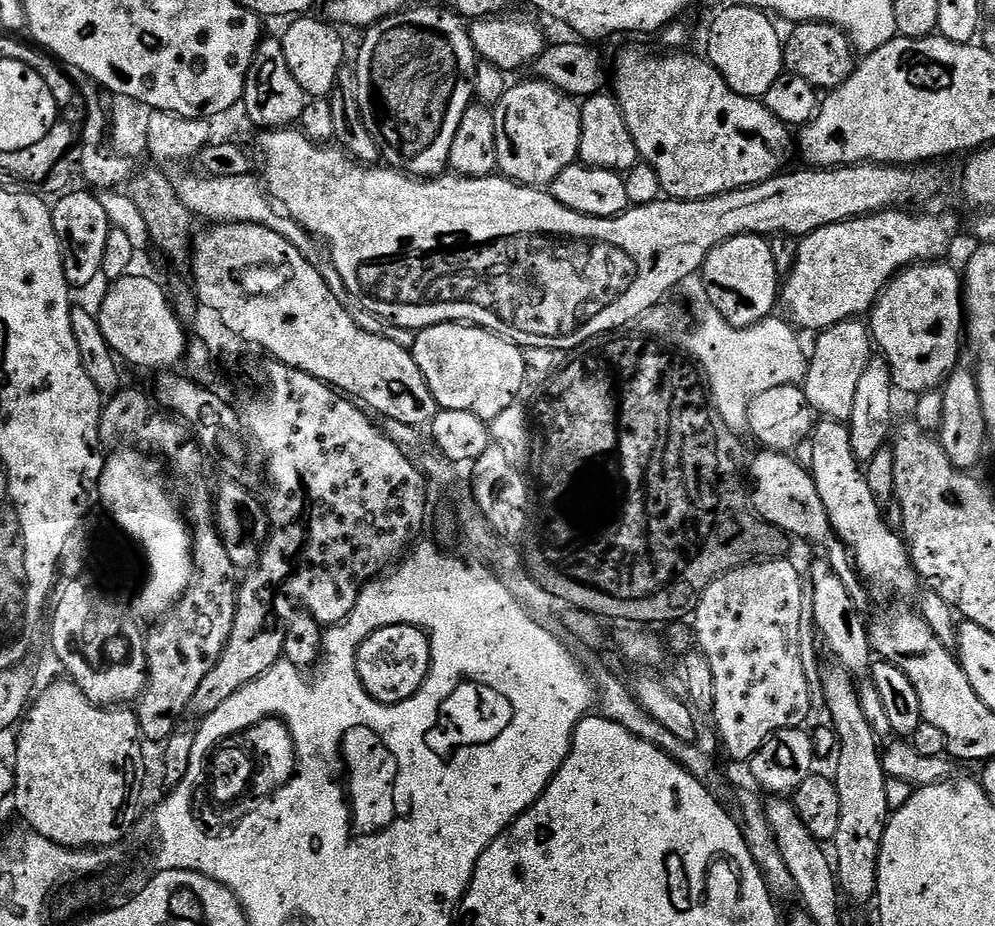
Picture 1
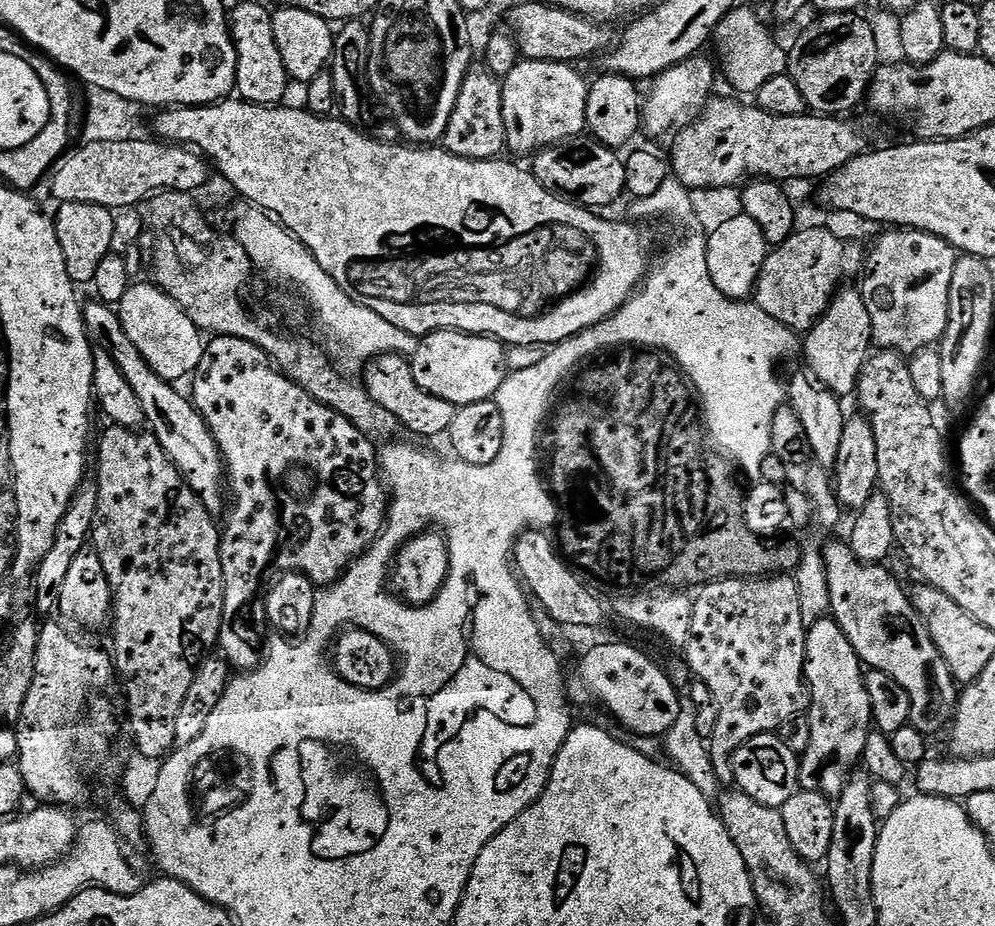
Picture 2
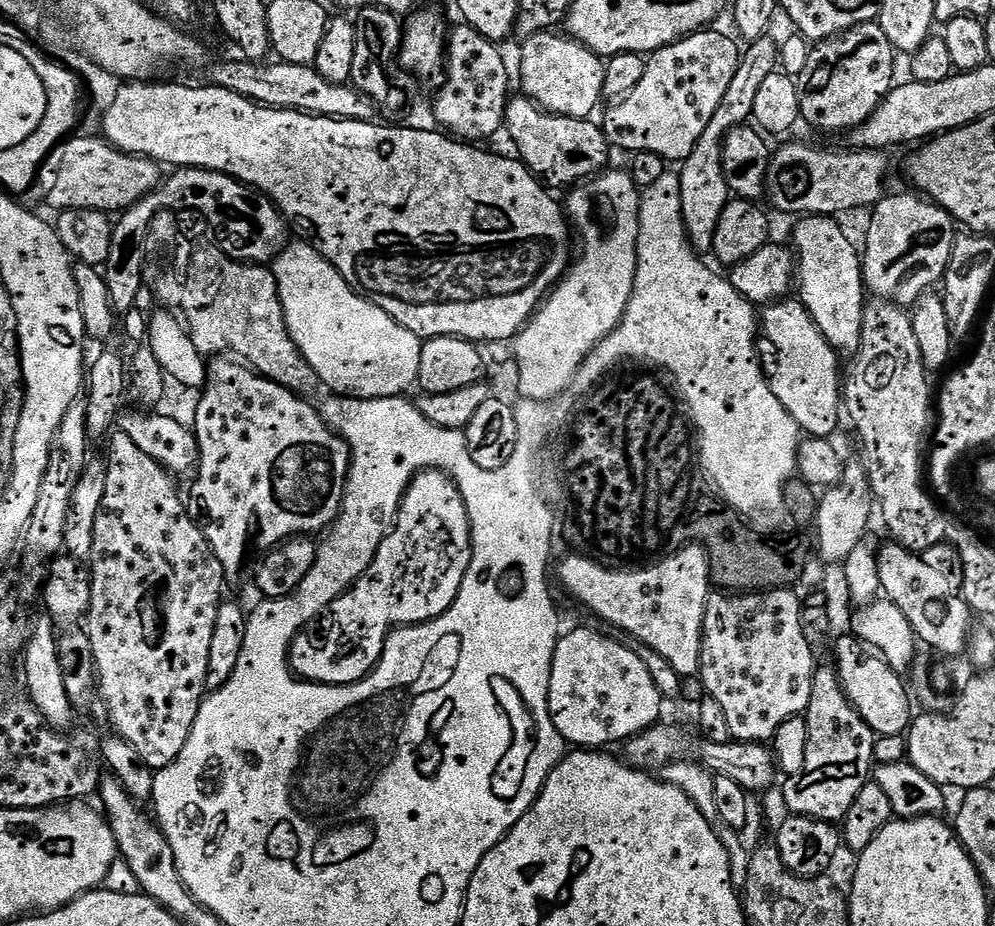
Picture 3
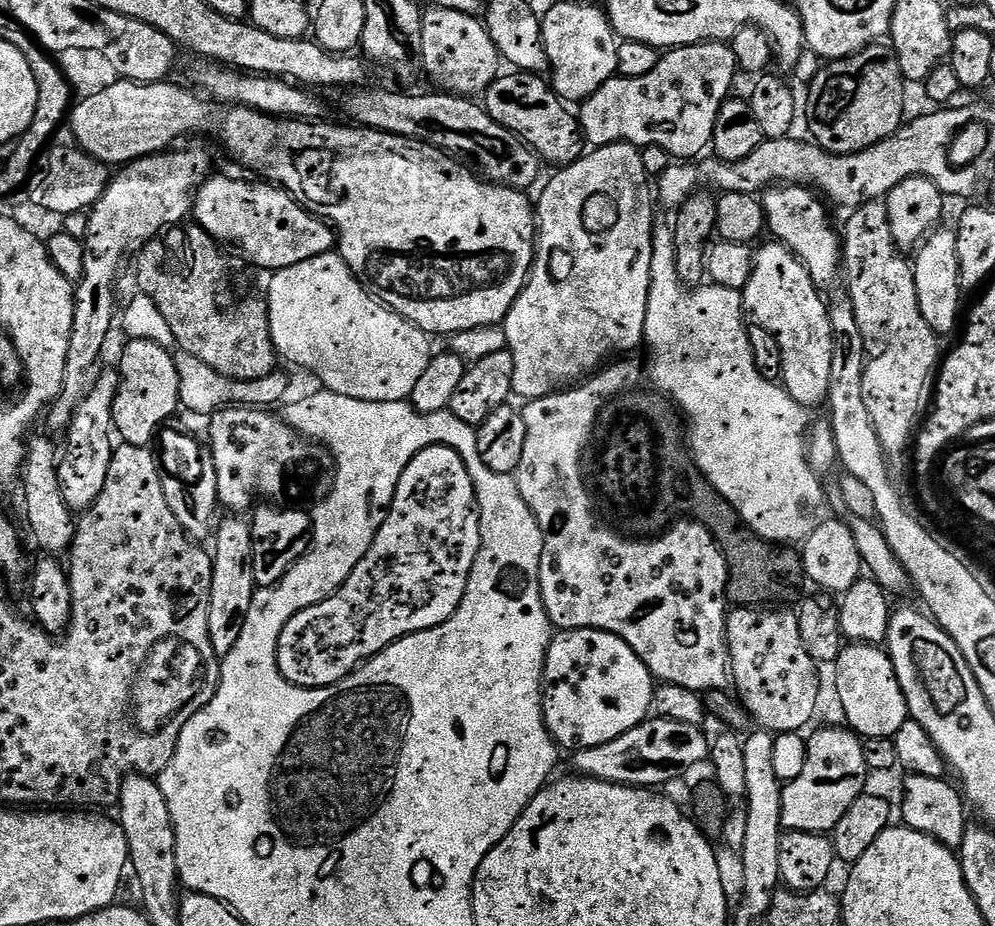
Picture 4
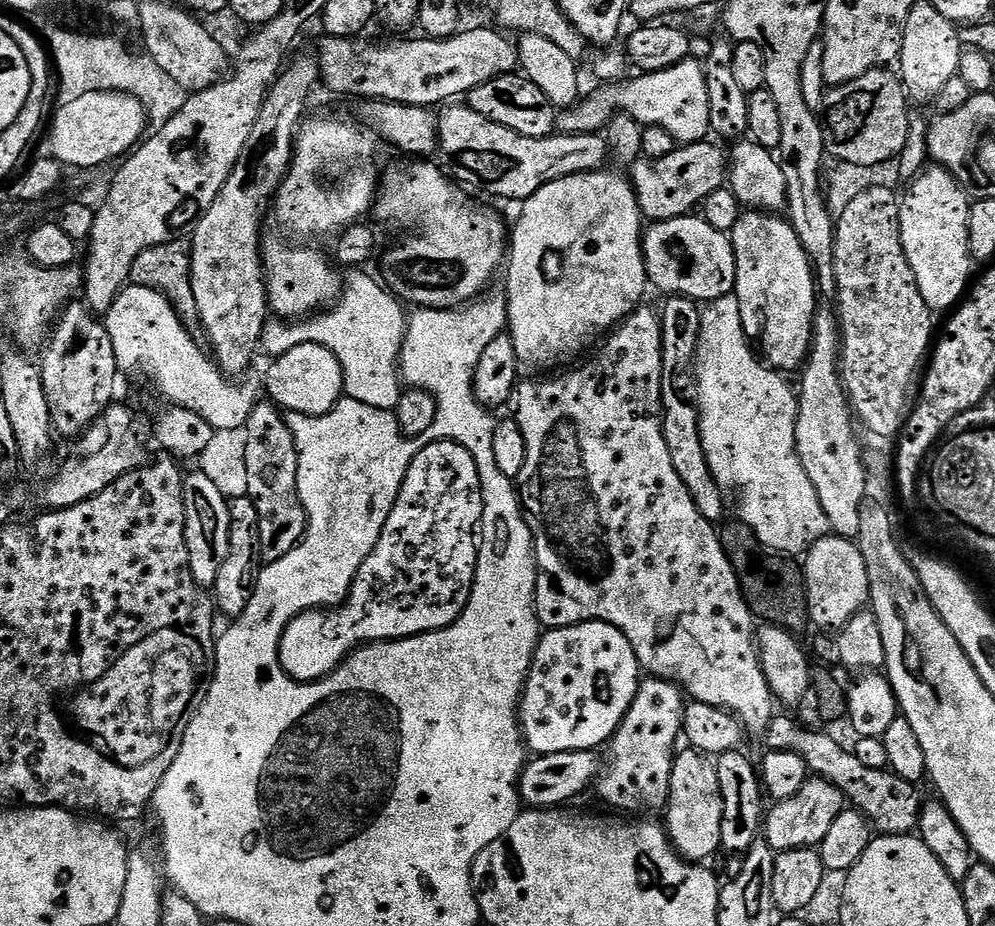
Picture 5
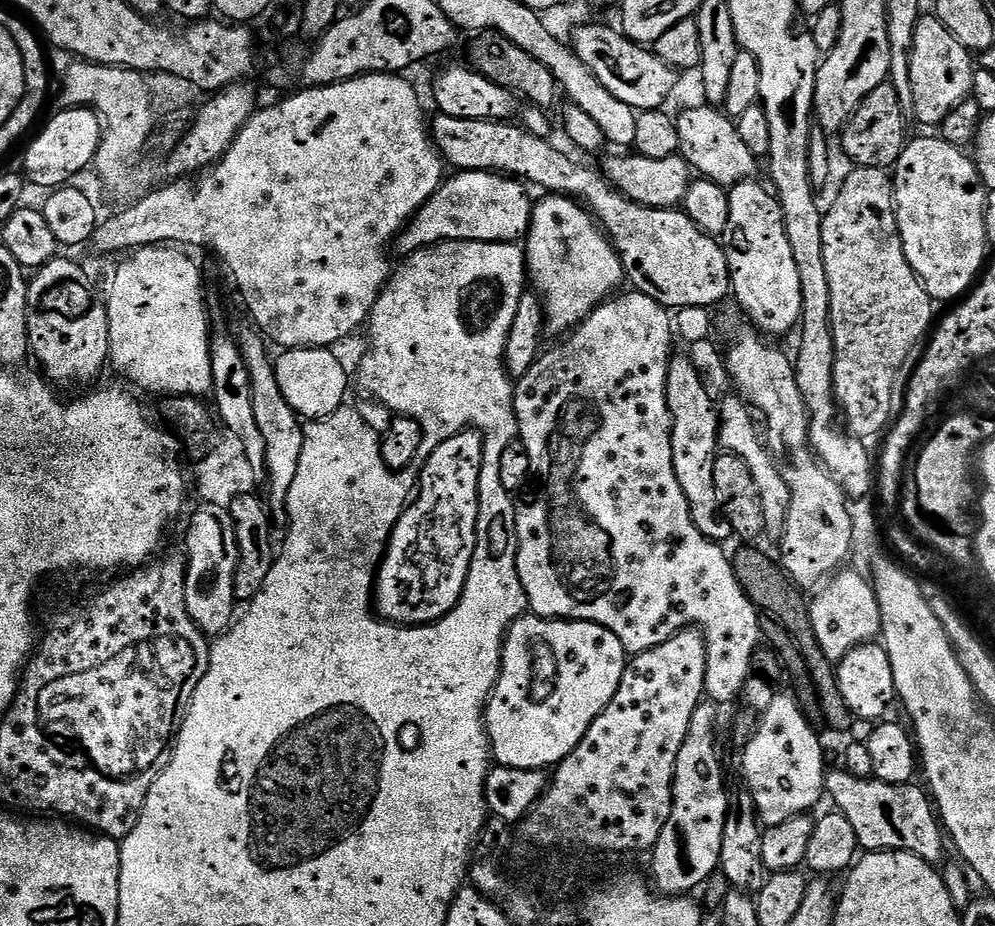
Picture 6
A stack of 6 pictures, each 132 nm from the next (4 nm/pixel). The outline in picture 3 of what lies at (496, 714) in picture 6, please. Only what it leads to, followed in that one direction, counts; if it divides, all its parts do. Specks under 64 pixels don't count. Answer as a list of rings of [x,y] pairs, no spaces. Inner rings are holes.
[[[576,628],[561,635],[550,670],[548,709],[558,734],[562,734],[569,745],[584,750],[604,750],[609,747],[607,744],[627,742],[661,719],[660,704],[662,697],[654,686],[654,678],[650,678],[650,670],[646,670],[635,647],[627,648],[592,628]]]

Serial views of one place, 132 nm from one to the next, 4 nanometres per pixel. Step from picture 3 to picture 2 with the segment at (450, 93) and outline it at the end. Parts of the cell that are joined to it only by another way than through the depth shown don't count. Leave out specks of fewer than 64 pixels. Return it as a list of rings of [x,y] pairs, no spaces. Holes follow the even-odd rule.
[[[486,66],[468,69],[458,94],[458,102],[454,102],[454,114],[450,114],[450,122],[446,126],[442,141],[445,150],[467,160],[494,160],[505,155],[508,139],[506,118],[502,116],[503,89],[501,77],[493,74]]]

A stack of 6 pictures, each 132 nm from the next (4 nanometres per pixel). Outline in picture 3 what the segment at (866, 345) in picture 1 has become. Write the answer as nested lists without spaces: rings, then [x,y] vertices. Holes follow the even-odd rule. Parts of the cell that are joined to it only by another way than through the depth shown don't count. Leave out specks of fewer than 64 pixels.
[[[804,216],[796,224],[792,232],[792,244],[795,259],[798,261],[798,293],[799,299],[806,306],[810,318],[822,330],[826,342],[838,354],[844,352],[859,353],[864,329],[864,309],[866,307],[866,287],[861,272],[861,253],[852,245],[852,240],[840,229],[841,221],[830,216]]]

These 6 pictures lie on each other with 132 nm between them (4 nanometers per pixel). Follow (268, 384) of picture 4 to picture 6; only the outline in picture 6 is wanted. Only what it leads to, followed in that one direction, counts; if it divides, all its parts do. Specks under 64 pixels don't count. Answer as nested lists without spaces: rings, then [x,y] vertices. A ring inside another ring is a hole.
[[[292,348],[281,351],[274,360],[275,376],[283,397],[296,414],[307,421],[321,420],[345,405],[348,374],[334,354],[326,348]]]

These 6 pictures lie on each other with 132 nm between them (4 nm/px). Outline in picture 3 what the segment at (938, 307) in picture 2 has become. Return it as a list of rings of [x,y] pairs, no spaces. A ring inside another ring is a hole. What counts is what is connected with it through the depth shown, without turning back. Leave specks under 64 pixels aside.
[[[914,192],[909,193],[887,195],[873,207],[861,257],[861,272],[867,291],[885,303],[897,304],[903,308],[913,307],[923,295],[933,289],[931,287],[934,284],[939,285],[943,281],[956,237],[956,224],[948,212],[927,197]]]

